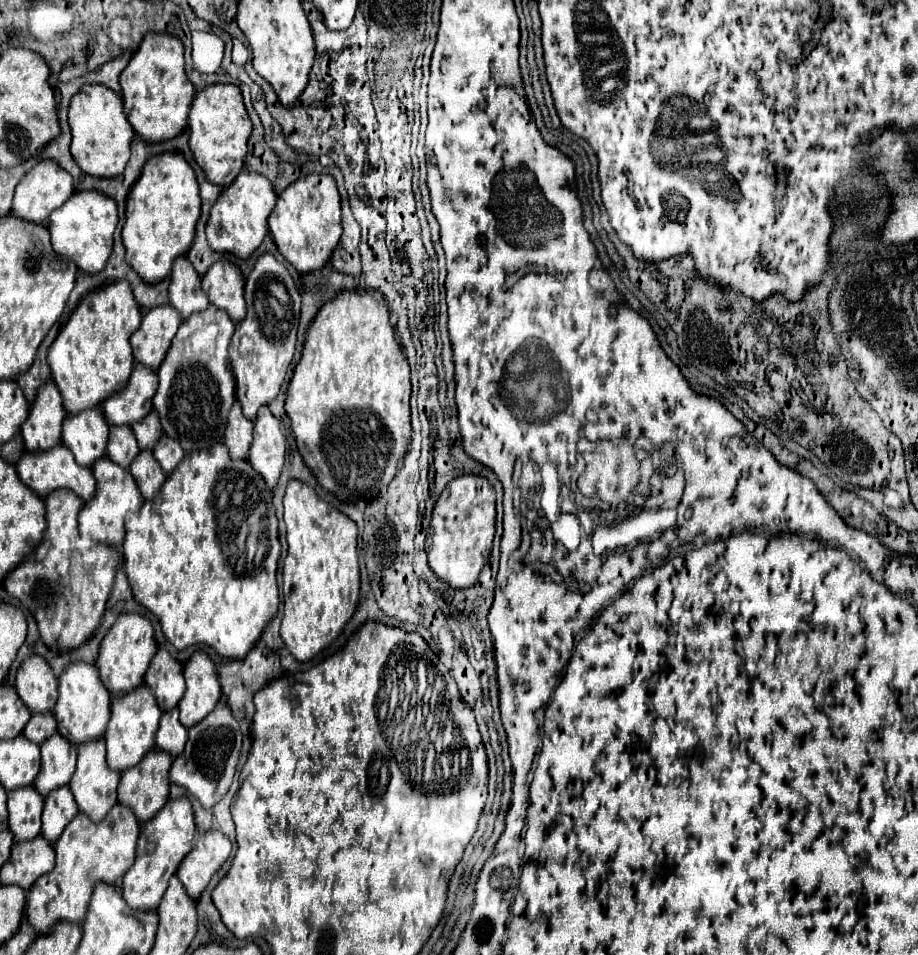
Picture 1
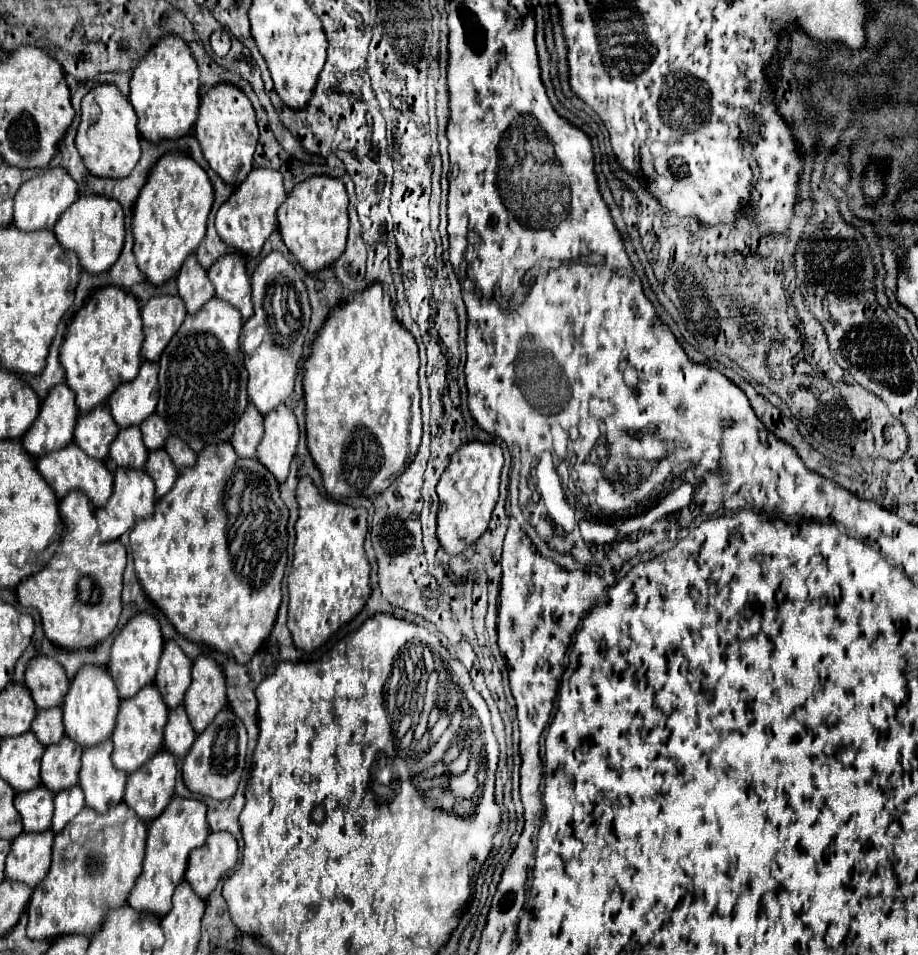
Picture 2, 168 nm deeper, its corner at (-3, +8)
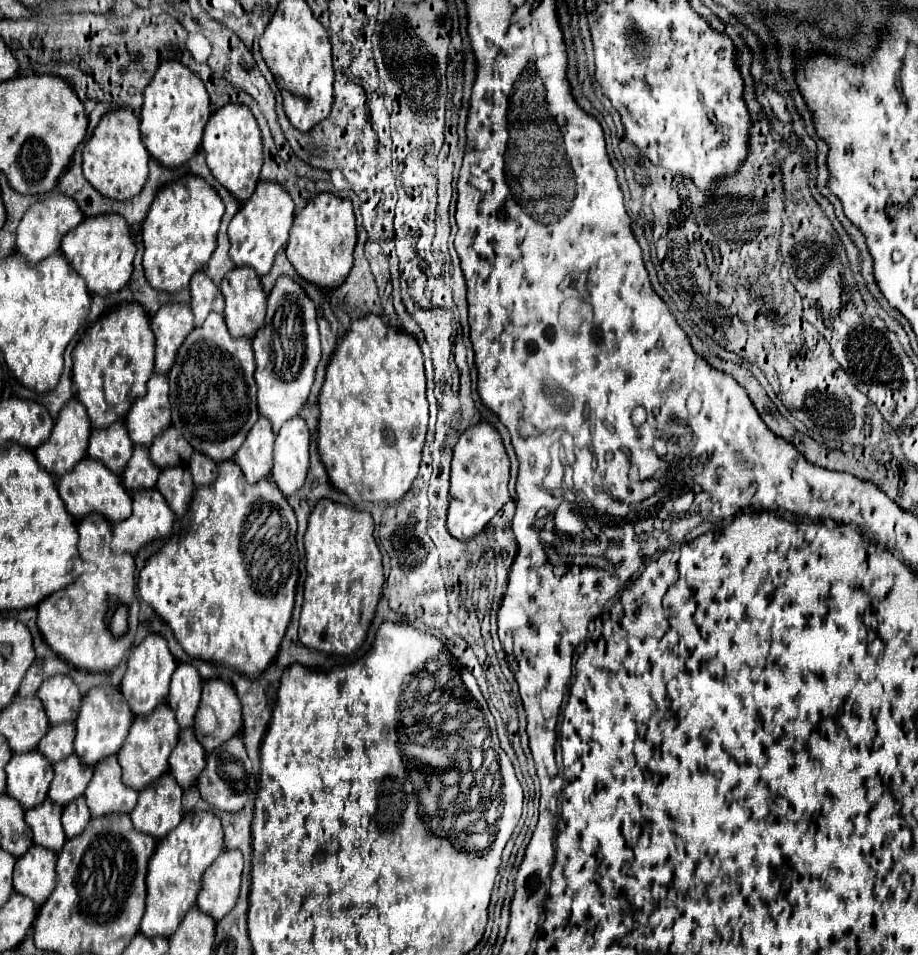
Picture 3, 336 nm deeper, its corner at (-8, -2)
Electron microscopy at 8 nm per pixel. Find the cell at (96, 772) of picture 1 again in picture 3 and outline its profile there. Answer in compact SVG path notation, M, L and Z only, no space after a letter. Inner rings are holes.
M117 756L105 758L95 766L93 780L85 790L91 818L101 818L113 812L129 814L135 808L139 792L131 790L121 780L121 766Z

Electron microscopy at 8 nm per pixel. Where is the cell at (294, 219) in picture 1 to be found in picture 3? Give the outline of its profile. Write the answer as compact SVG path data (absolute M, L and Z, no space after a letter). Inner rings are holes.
M319 194L299 214L295 214L287 242L287 258L303 280L321 288L337 288L353 268L355 242L357 230L351 200L333 194Z

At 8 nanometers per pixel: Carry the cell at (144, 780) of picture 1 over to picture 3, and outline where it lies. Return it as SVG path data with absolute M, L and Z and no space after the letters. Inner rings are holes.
M169 772L147 786L147 790L141 790L137 808L131 812L135 830L163 840L183 818L181 796L183 790Z

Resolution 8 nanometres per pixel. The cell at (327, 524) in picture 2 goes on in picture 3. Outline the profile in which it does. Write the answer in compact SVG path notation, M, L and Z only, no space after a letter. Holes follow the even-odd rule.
M333 500L317 502L309 518L305 550L307 578L299 640L317 652L353 654L365 642L383 588L383 566L373 538L371 514Z

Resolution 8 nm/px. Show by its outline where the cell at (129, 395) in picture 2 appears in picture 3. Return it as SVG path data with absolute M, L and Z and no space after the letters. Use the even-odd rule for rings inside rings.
M153 374L147 382L147 394L131 406L125 426L137 446L151 446L153 438L171 426L169 382L165 374Z

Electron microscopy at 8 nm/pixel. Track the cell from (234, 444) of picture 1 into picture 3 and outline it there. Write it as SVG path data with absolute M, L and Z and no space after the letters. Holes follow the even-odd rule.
M261 416L255 422L255 426L249 430L243 446L233 456L233 460L241 466L247 482L255 484L261 478L267 478L271 474L273 440L275 440L275 434L271 430L271 424L267 422L267 418Z

